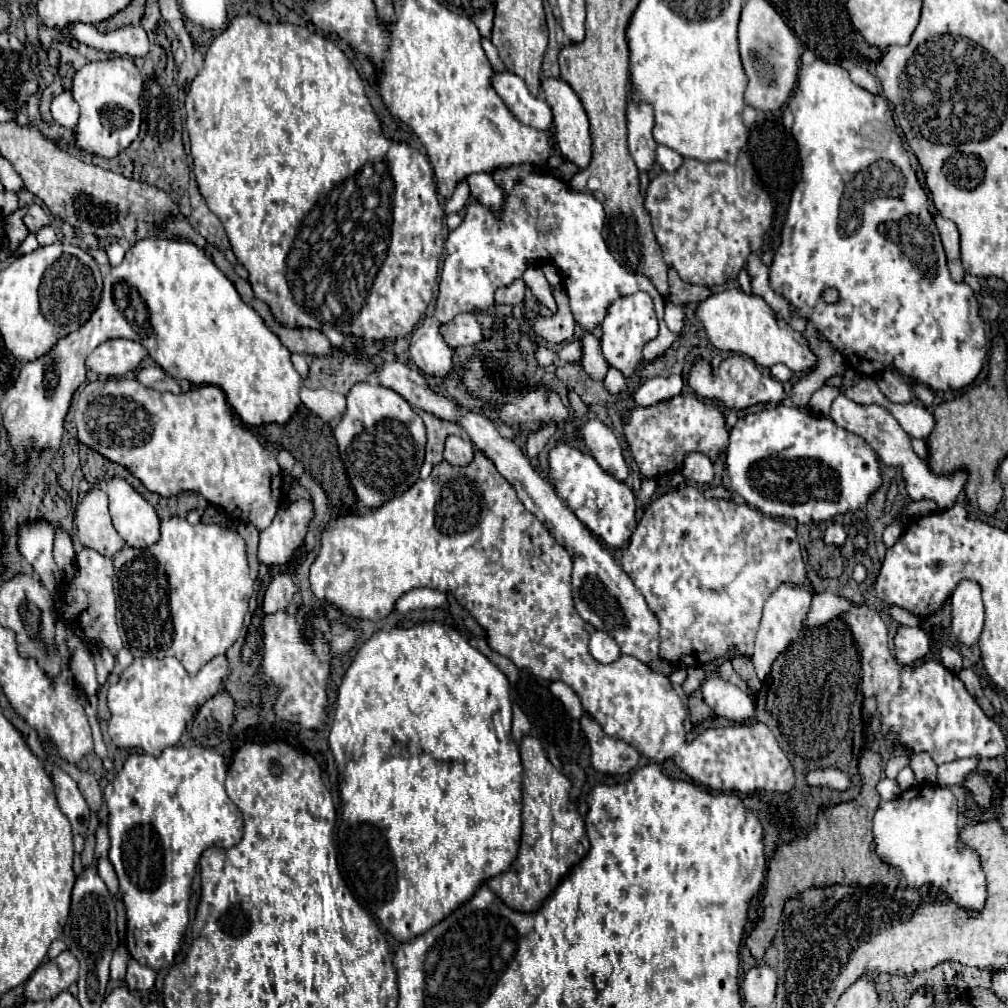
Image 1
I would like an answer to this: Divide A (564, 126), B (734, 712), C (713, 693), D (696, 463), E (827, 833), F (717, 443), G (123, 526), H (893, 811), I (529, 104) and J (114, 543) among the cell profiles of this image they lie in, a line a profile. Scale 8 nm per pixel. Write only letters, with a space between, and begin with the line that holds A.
A
B C
D
E
F
G
H
I
J

